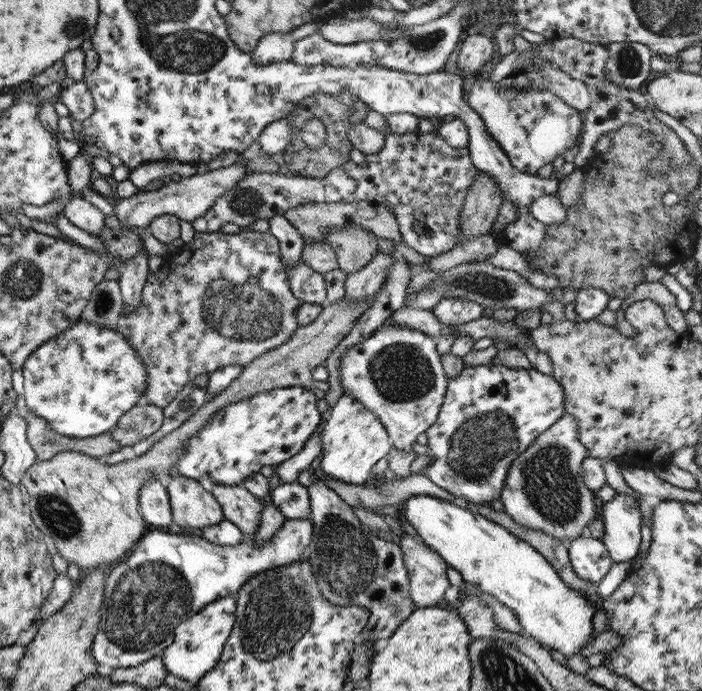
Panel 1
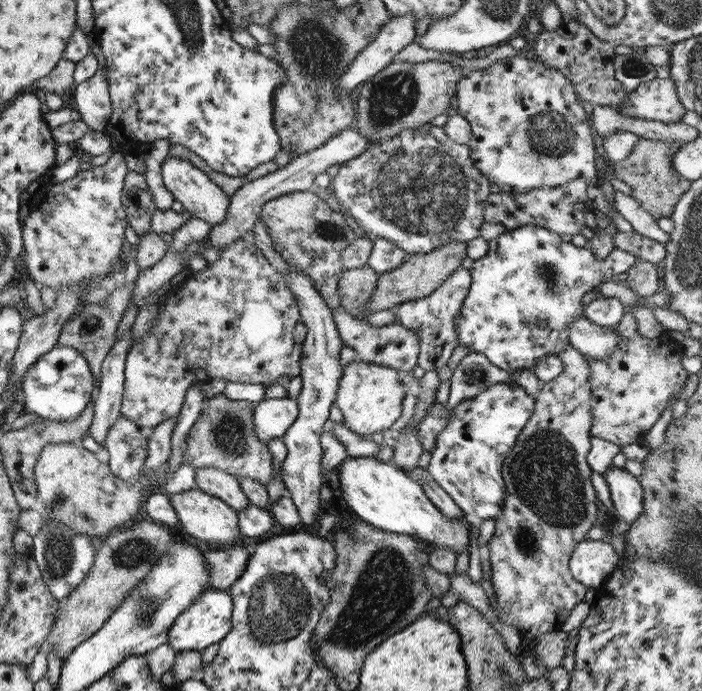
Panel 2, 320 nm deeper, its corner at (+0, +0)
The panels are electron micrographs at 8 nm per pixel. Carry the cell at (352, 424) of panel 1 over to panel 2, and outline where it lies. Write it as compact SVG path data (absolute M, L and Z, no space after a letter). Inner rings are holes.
M357 358L342 367L334 400L334 404L342 414L342 426L349 433L370 439L373 433L389 429L399 418L401 401L404 397L401 374L399 370Z

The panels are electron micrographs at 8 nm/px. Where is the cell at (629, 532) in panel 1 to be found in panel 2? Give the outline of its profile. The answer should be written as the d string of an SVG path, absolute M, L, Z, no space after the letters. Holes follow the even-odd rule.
M611 465L602 477L610 494L613 514L629 525L642 511L642 488L639 481L624 467L614 465Z

